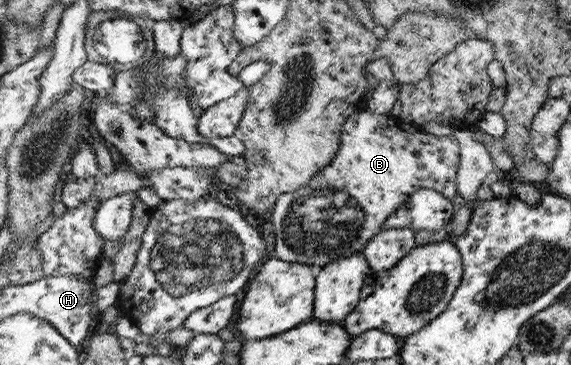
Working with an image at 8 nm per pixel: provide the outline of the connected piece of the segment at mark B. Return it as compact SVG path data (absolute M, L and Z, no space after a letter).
M361 110L348 116L341 131L340 150L311 183L297 191L281 195L273 216L275 258L308 264L316 270L328 266L341 257L361 253L369 240L384 231L385 222L421 188L443 192L453 202L458 193L457 172L460 164L460 144L452 135L442 137L427 133L421 126L407 123L391 114L377 114Z

